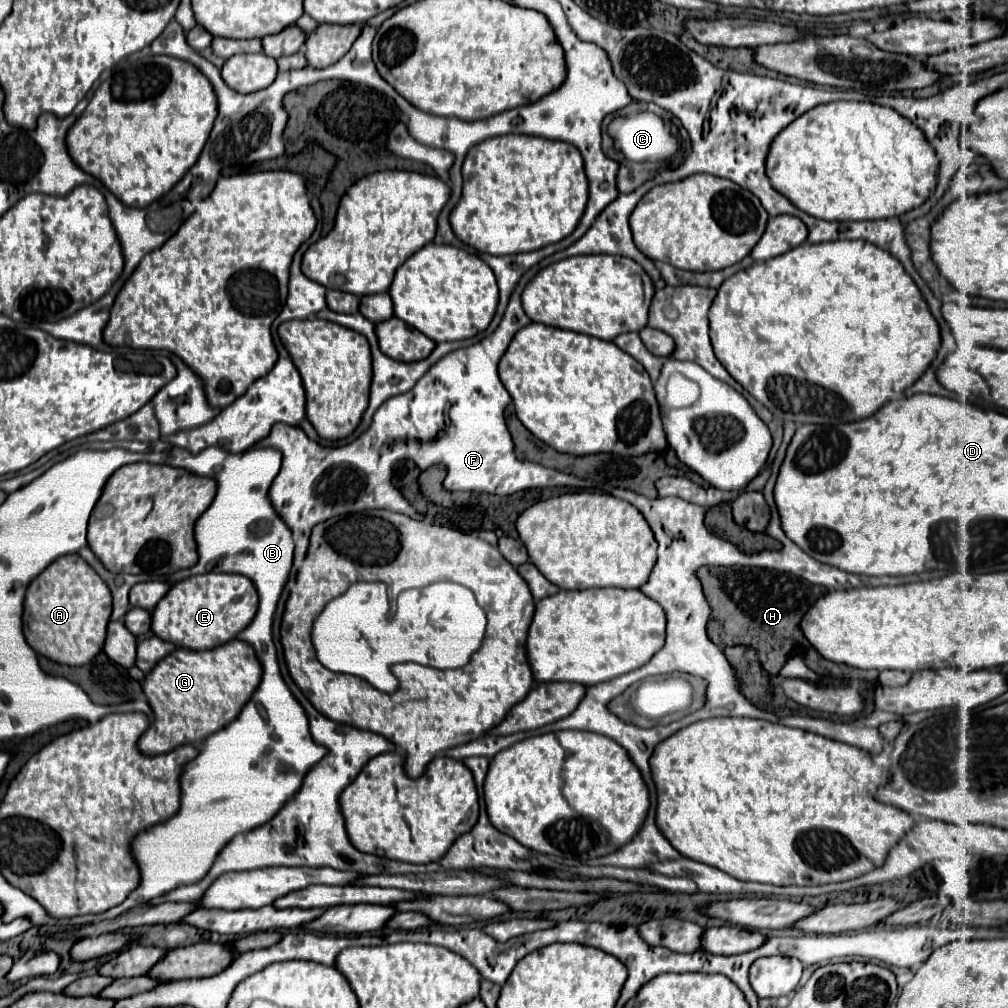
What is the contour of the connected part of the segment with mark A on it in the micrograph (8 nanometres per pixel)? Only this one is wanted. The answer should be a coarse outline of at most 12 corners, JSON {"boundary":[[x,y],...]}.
{"boundary":[[79,553],[31,581],[23,633],[85,665],[103,649],[111,589]]}

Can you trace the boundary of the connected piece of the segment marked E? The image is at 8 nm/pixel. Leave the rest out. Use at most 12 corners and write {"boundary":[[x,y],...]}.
{"boundary":[[249,577],[175,583],[153,633],[185,649],[235,639],[257,615]]}

